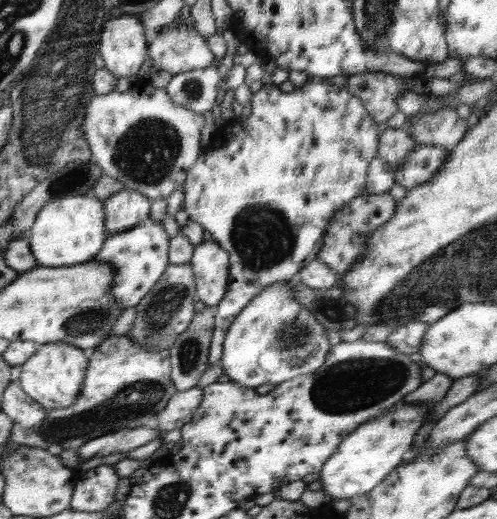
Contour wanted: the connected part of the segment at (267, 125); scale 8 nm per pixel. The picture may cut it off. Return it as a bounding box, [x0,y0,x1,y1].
[183,79,378,368]

